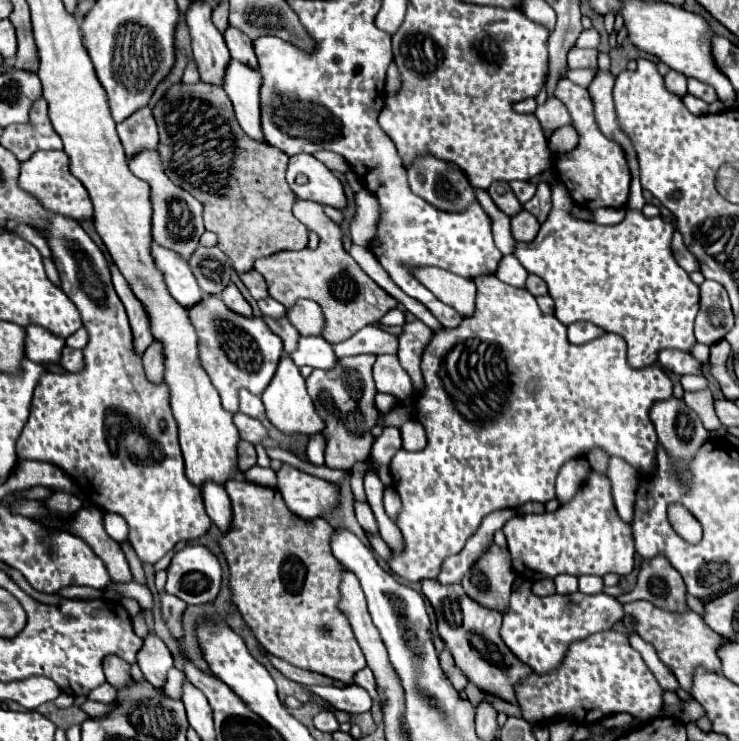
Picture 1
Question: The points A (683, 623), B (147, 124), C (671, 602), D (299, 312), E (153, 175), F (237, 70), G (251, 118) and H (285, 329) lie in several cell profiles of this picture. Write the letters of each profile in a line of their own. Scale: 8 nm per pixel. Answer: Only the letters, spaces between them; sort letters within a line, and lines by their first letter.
A
B
C
D
E
F G
H

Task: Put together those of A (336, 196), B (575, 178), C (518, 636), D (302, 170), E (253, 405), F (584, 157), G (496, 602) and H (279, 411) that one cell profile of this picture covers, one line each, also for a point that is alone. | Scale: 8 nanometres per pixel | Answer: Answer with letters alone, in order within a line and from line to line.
A D
B F
C
E
G
H

